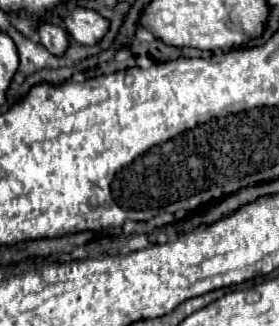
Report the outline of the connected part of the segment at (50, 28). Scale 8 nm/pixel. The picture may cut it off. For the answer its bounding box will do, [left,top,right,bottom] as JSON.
[38,22,70,56]

